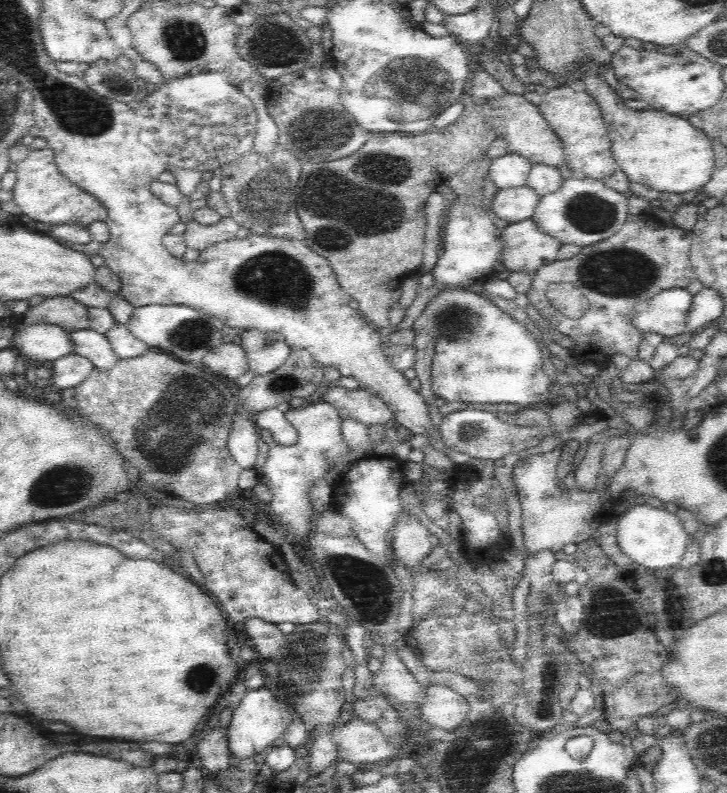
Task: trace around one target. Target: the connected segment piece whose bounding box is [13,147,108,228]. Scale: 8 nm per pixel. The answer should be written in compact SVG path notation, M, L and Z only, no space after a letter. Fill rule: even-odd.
M49 148L29 151L28 156L17 164L15 173L13 198L22 214L28 214L44 224L75 224L87 228L93 222L106 220L106 207L58 170L54 153Z

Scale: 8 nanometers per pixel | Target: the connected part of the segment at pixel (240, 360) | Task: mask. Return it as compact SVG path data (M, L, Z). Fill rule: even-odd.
M229 338L218 348L208 350L201 362L207 370L231 379L232 382L248 372L244 347L232 342Z

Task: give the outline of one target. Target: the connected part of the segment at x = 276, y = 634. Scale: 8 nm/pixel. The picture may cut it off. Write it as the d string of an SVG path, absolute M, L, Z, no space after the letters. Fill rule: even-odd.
M252 616L244 620L244 623L244 634L254 642L258 659L272 658L283 647L285 635L278 629L277 624L262 620L258 616Z

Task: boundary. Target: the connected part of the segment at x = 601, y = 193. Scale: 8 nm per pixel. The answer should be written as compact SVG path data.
M563 179L556 192L541 196L534 208L532 220L540 231L550 235L560 244L576 244L587 247L610 238L626 222L629 209L627 197L608 188L603 179Z

